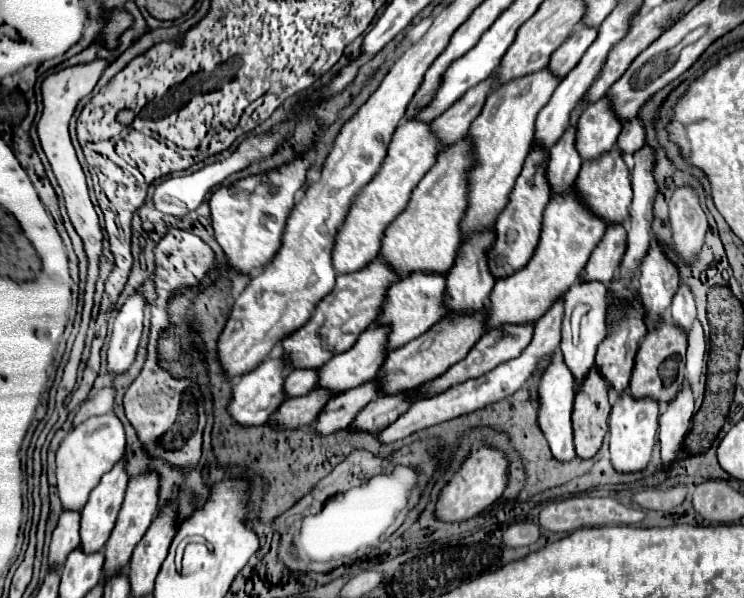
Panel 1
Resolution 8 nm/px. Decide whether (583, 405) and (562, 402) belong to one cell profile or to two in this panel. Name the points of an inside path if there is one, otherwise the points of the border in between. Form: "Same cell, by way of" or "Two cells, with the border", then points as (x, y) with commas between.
Two cells, with the border (577, 383), (577, 386), (575, 387), (575, 399), (573, 399), (573, 408), (571, 415), (573, 441), (577, 457)

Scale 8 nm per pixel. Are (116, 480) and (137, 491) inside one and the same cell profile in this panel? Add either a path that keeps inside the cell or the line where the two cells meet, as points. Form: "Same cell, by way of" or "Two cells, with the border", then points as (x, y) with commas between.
Two cells, with the border (103, 551), (112, 530), (115, 528), (120, 506), (123, 504), (124, 494), (127, 491), (129, 475)

